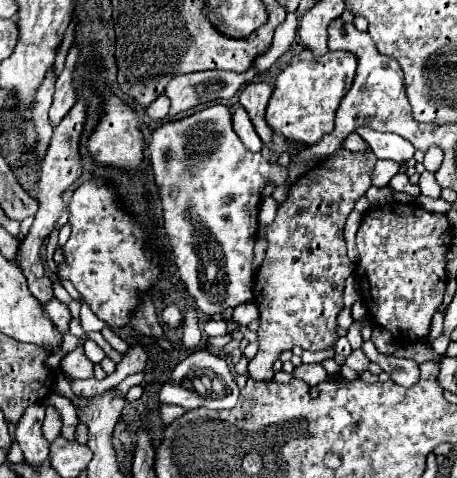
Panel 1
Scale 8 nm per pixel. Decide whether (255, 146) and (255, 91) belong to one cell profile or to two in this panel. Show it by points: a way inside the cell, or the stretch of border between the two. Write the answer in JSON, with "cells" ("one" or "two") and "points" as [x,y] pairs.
{"cells":"two","points":[[239,103],[246,109],[260,140],[265,145]]}

